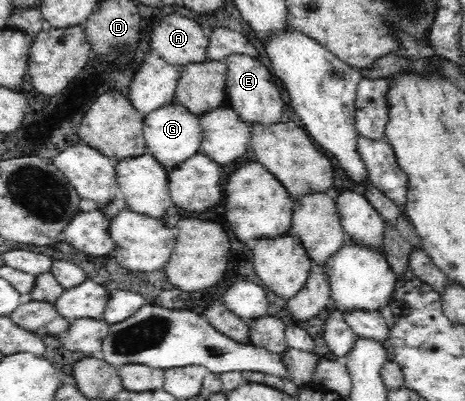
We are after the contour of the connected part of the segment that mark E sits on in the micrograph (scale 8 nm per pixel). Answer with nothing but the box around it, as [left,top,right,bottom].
[225,54,285,125]

